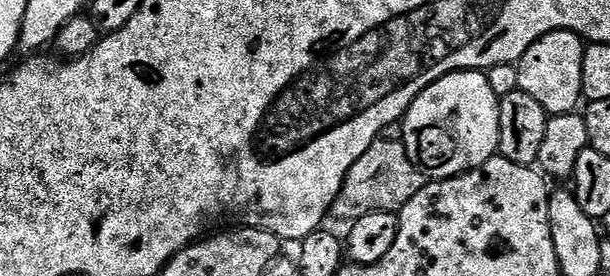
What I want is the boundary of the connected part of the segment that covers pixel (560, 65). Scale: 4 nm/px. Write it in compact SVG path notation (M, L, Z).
M556 30L531 44L527 52L516 63L519 72L517 88L535 96L539 104L550 114L572 114L582 105L581 85L583 84L583 52L586 43L570 30Z

